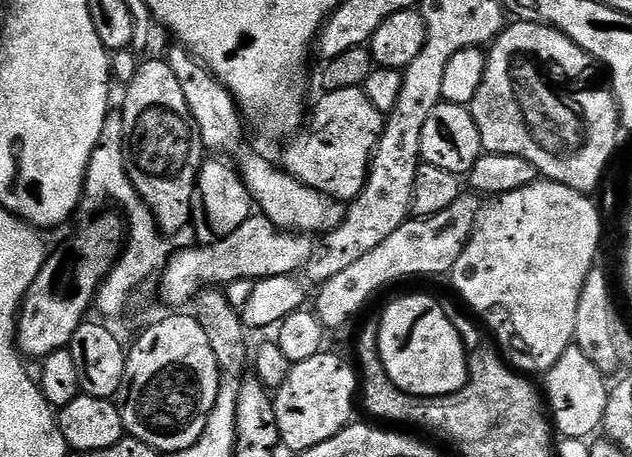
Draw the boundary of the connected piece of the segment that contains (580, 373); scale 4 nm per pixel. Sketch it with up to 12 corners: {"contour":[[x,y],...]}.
{"contour":[[577,345],[545,370],[544,401],[563,438],[593,438],[607,378]]}

